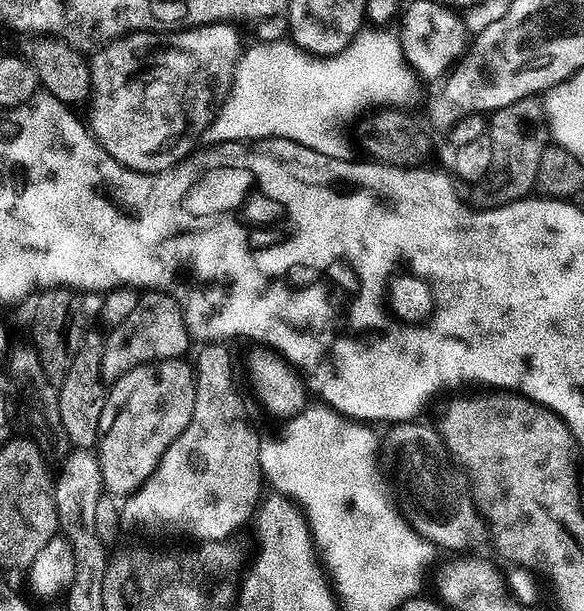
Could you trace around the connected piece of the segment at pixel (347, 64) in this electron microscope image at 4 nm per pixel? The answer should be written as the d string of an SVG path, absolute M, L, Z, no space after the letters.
M371 27L367 30L360 31L357 36L349 42L349 44L340 51L334 53L332 57L313 57L303 50L296 48L288 40L267 41L264 43L251 43L244 48L239 54L239 62L235 64L235 77L231 80L231 89L227 93L227 98L218 106L215 118L209 123L209 127L204 131L202 140L208 146L223 145L226 141L265 141L268 137L276 137L277 139L285 139L297 143L304 149L310 149L312 153L320 153L321 155L329 155L330 157L339 157L343 153L343 141L339 131L339 124L347 120L353 112L367 105L375 105L371 107L403 107L403 104L411 97L411 92L415 89L417 79L409 70L407 63L403 59L403 49L399 46L398 36L394 32L385 33L382 28Z

